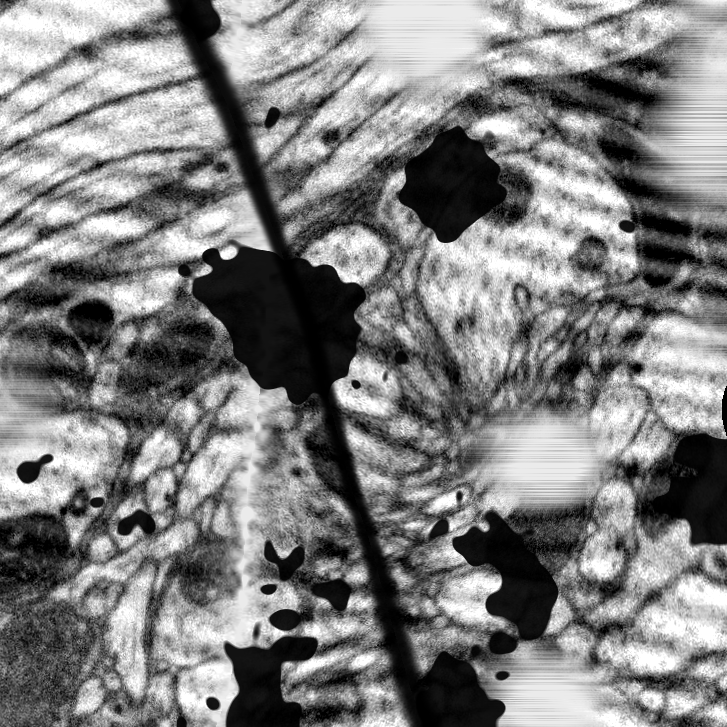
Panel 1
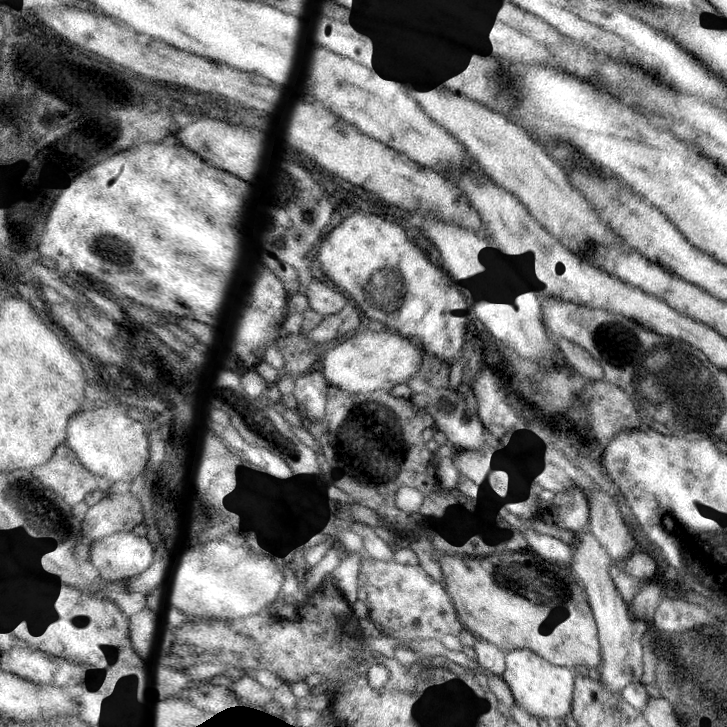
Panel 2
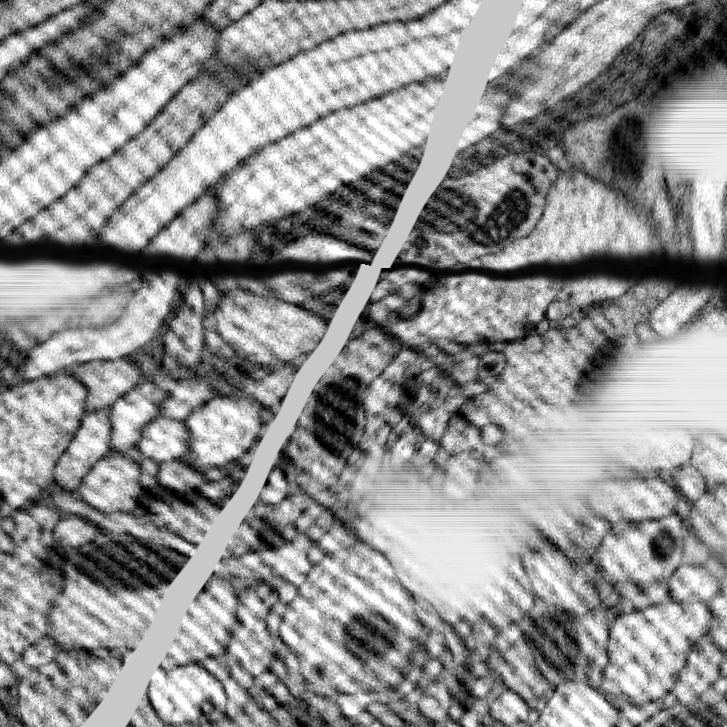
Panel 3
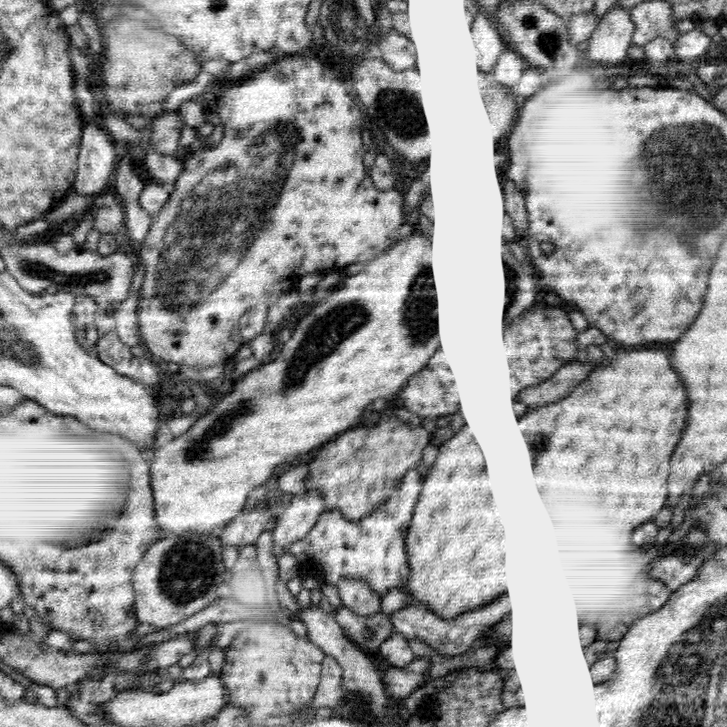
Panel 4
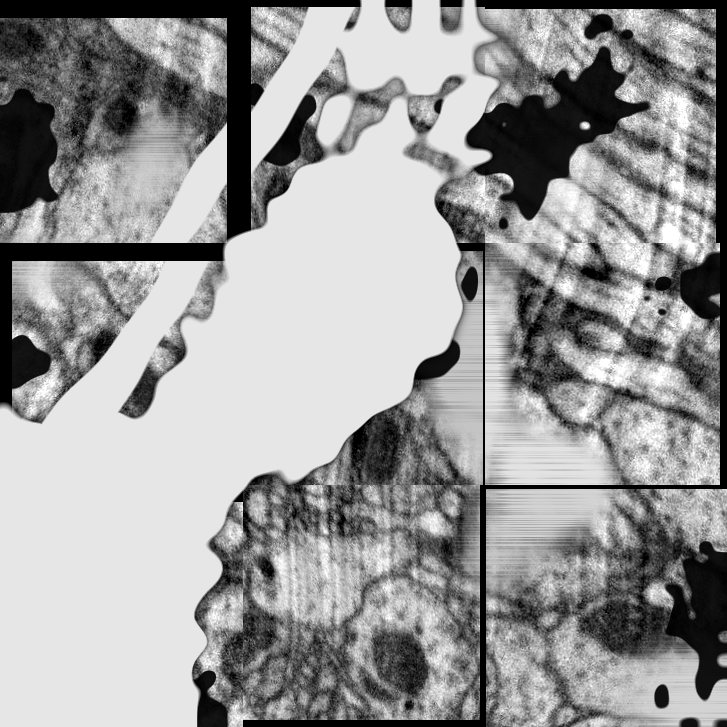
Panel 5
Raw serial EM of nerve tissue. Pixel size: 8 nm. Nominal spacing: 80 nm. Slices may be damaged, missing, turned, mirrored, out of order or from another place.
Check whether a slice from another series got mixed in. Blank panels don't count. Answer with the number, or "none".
4

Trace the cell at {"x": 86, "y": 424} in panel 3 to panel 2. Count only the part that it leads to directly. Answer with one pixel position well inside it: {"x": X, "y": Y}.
{"x": 606, "y": 525}

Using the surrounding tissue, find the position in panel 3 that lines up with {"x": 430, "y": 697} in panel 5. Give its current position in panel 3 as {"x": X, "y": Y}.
{"x": 338, "y": 664}

